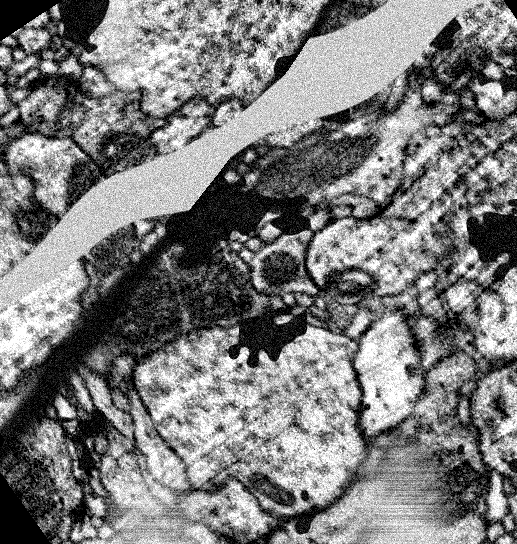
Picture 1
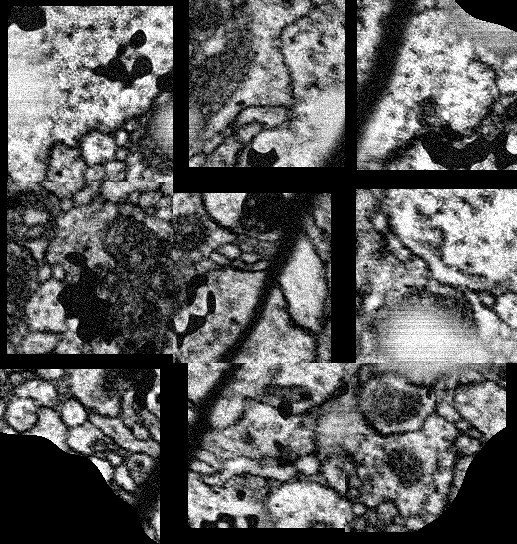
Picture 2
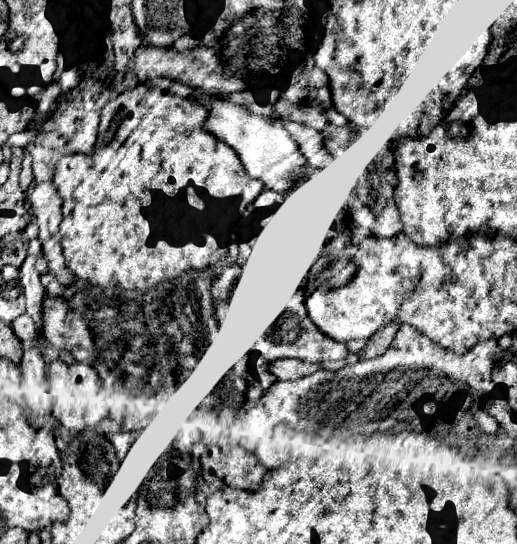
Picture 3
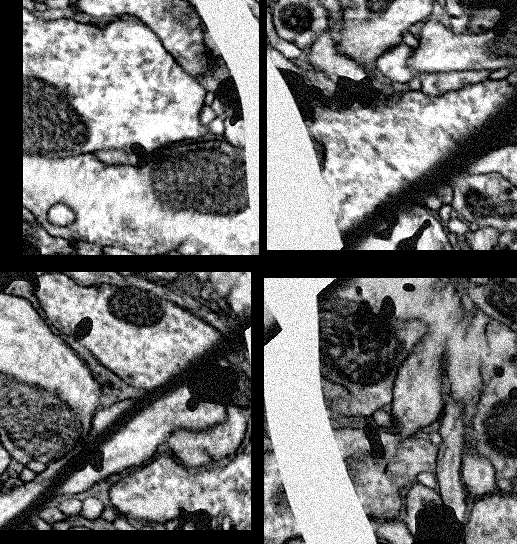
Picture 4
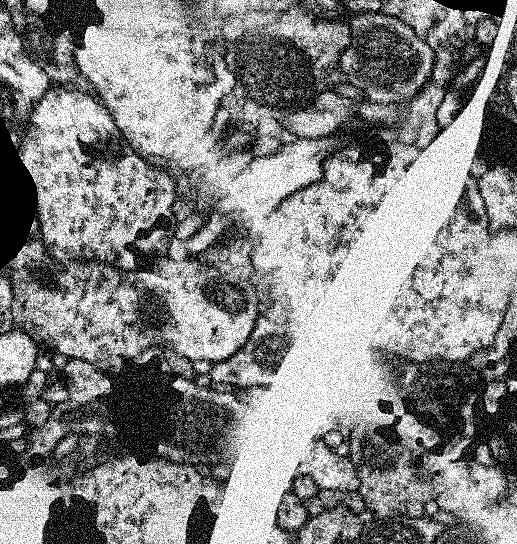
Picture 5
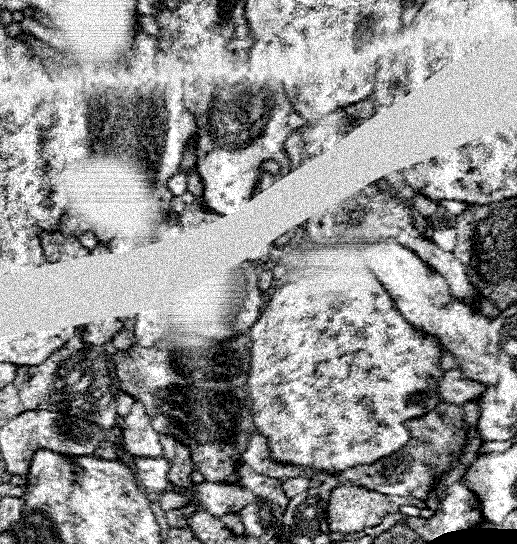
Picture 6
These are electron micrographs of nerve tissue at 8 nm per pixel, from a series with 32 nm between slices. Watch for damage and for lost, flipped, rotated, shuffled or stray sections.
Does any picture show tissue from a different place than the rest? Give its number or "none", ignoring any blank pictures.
4

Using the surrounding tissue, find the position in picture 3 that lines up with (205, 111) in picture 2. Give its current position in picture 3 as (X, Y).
(361, 385)

